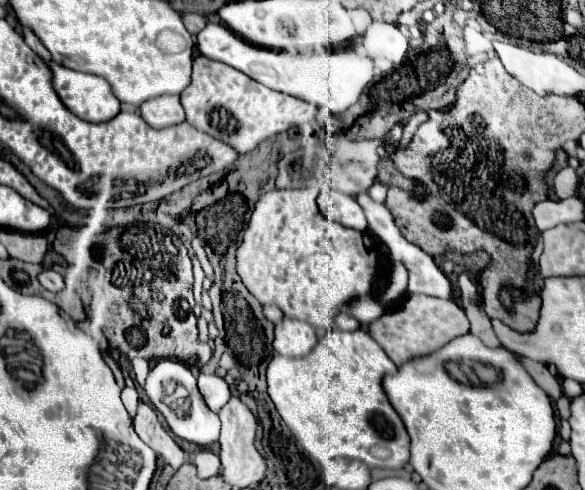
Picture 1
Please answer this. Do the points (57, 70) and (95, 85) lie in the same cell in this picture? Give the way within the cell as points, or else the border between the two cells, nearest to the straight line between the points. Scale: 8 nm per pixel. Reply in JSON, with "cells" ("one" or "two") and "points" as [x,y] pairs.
{"cells":"one","points":[[76,81]]}

